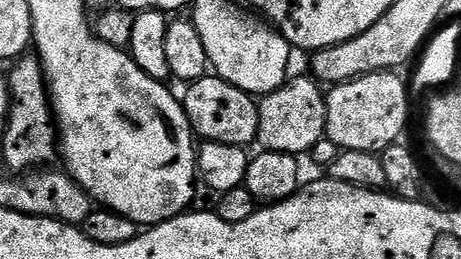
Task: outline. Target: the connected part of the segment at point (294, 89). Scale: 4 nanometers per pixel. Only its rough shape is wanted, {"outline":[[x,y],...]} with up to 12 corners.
{"outline":[[289,77],[258,105],[261,151],[307,155],[325,138],[326,94]]}

